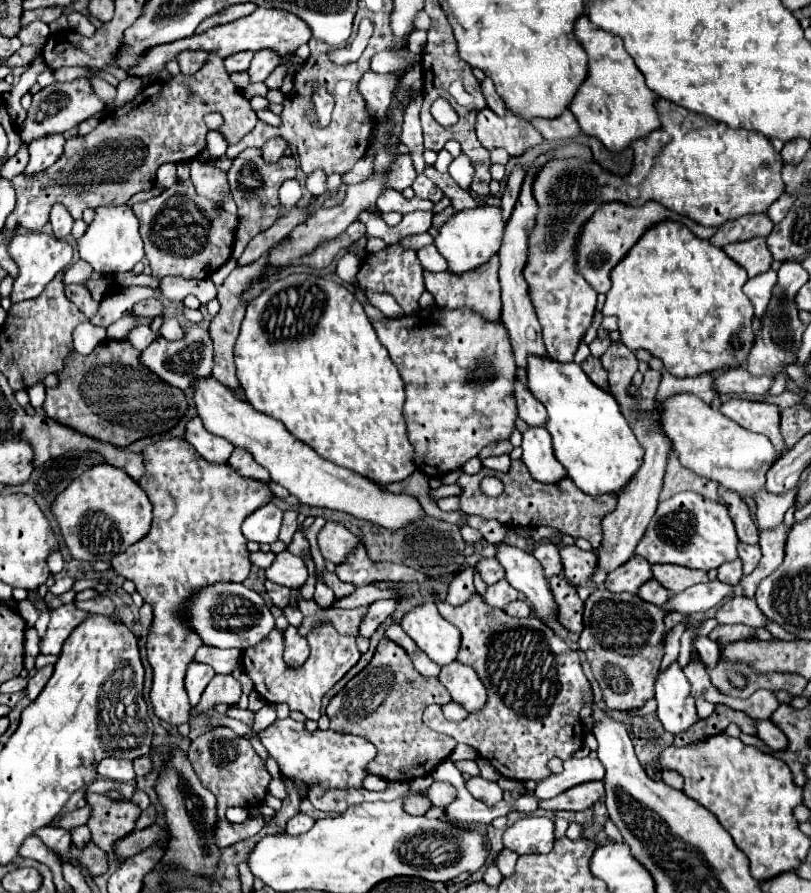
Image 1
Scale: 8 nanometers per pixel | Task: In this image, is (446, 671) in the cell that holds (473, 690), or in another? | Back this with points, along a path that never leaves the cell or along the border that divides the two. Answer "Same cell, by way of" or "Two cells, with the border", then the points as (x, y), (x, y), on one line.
Same cell, by way of (459, 681)

